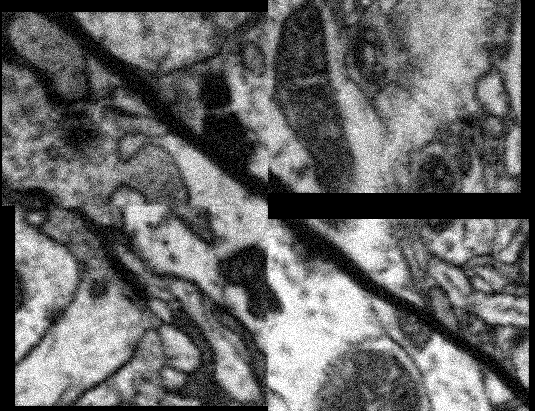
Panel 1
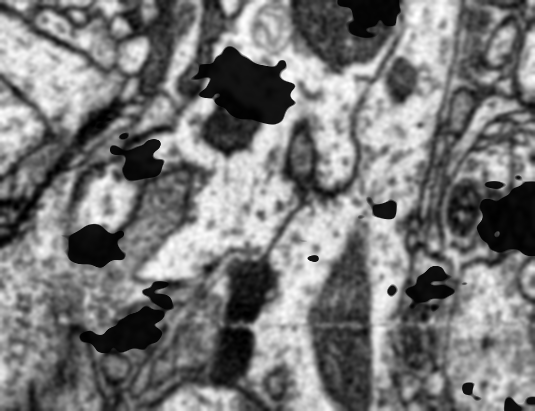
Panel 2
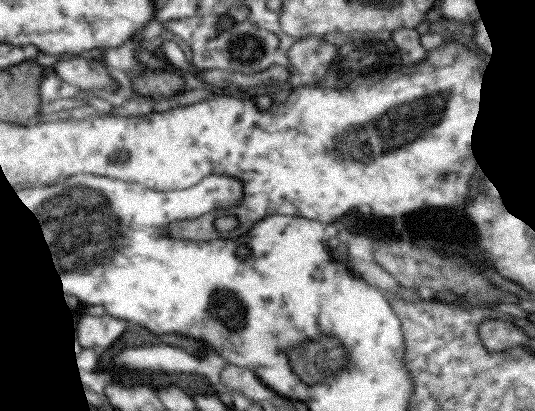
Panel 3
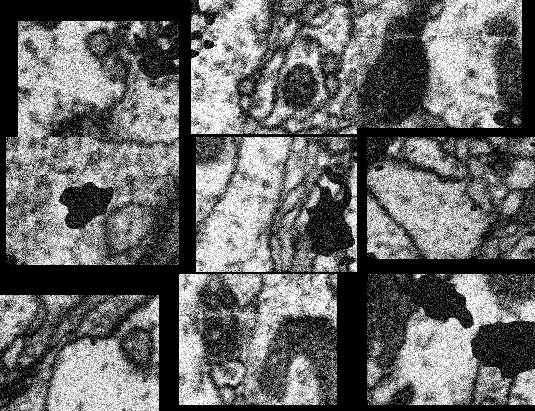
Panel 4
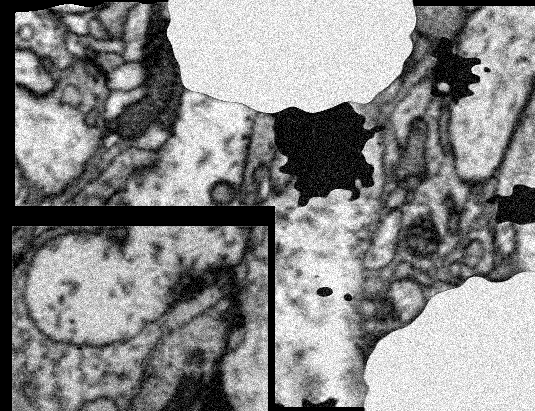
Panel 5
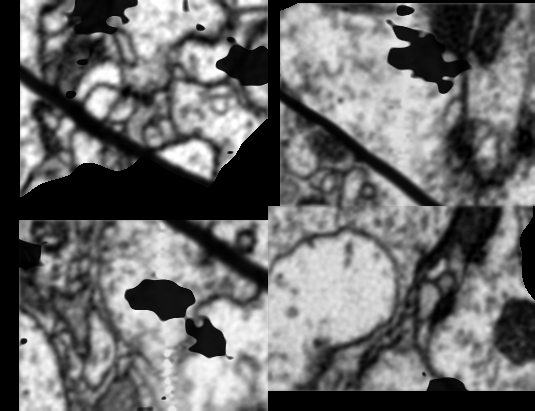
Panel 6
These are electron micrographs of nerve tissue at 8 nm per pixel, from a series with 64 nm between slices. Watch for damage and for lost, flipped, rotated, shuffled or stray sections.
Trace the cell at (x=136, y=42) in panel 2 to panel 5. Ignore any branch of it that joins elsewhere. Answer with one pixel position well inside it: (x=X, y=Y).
(x=130, y=77)

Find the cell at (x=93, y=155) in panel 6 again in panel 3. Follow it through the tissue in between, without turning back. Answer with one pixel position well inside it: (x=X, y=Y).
(x=92, y=331)

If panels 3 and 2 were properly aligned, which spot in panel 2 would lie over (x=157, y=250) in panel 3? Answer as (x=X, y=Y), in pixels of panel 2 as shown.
(x=293, y=75)

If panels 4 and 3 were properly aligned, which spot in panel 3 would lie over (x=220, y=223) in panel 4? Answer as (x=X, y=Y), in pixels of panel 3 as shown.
(x=147, y=172)

